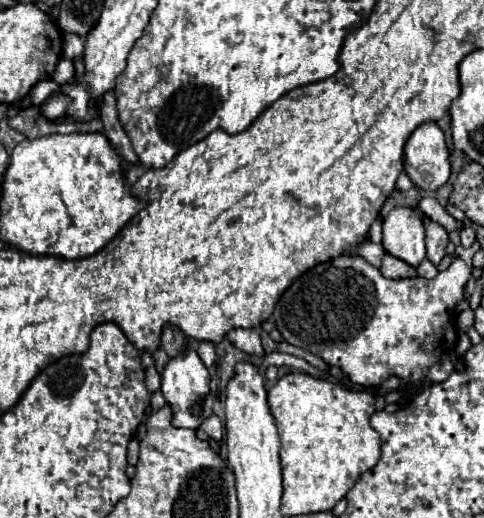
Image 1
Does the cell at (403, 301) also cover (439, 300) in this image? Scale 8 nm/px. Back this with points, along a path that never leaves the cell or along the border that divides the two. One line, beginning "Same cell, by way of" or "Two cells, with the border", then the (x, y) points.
Same cell, by way of (421, 314)

